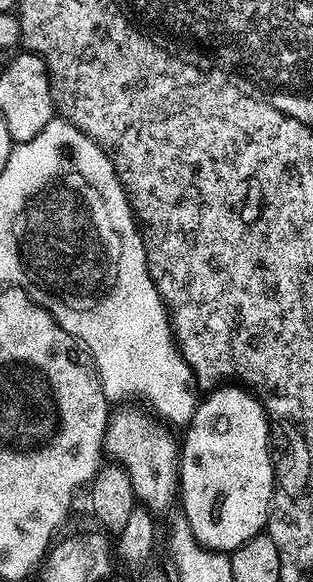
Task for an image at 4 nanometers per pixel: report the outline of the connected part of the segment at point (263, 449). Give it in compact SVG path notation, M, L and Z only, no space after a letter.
M233 383L210 392L188 418L190 429L179 445L179 505L185 508L183 520L191 527L191 535L204 549L226 555L238 549L247 539L262 532L269 524L273 500L273 463L269 435L269 414L252 393Z

